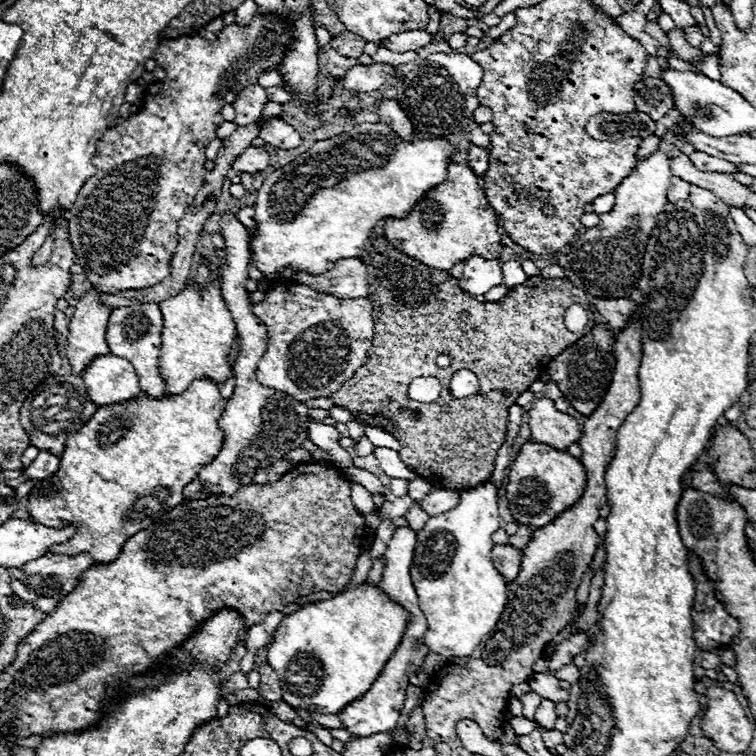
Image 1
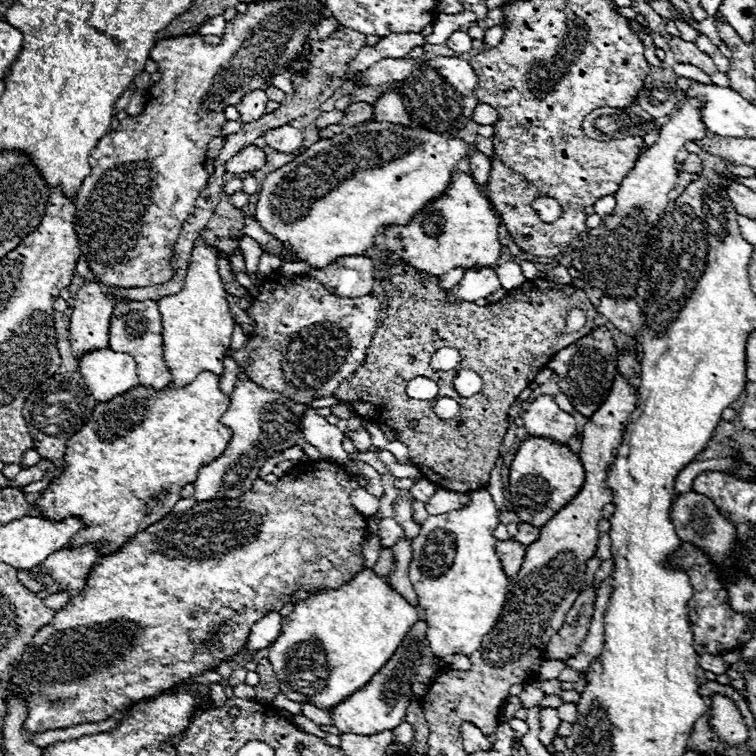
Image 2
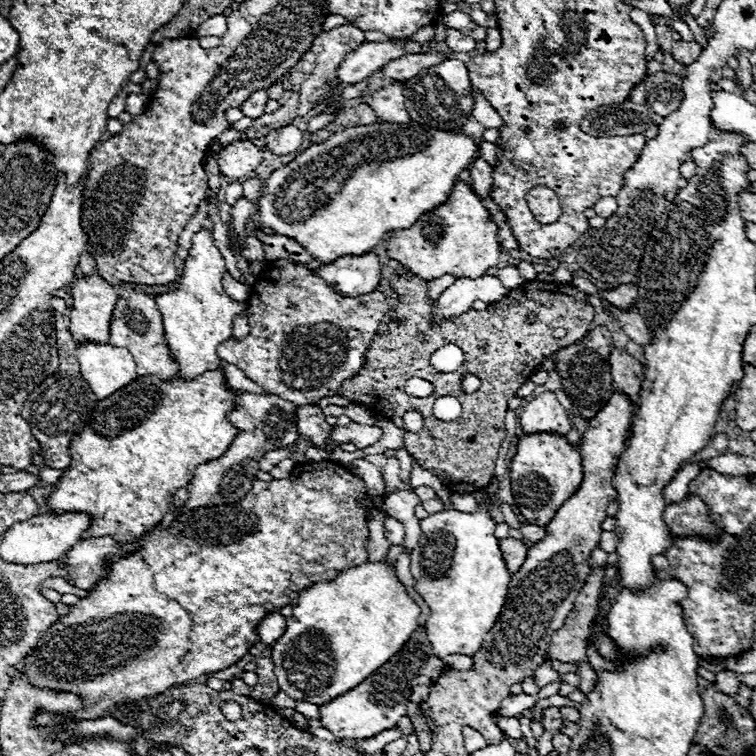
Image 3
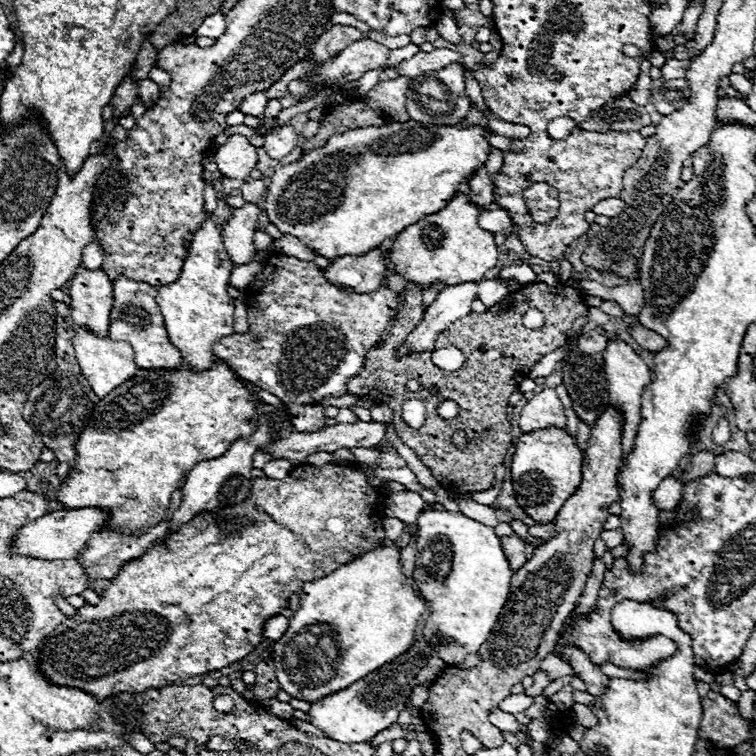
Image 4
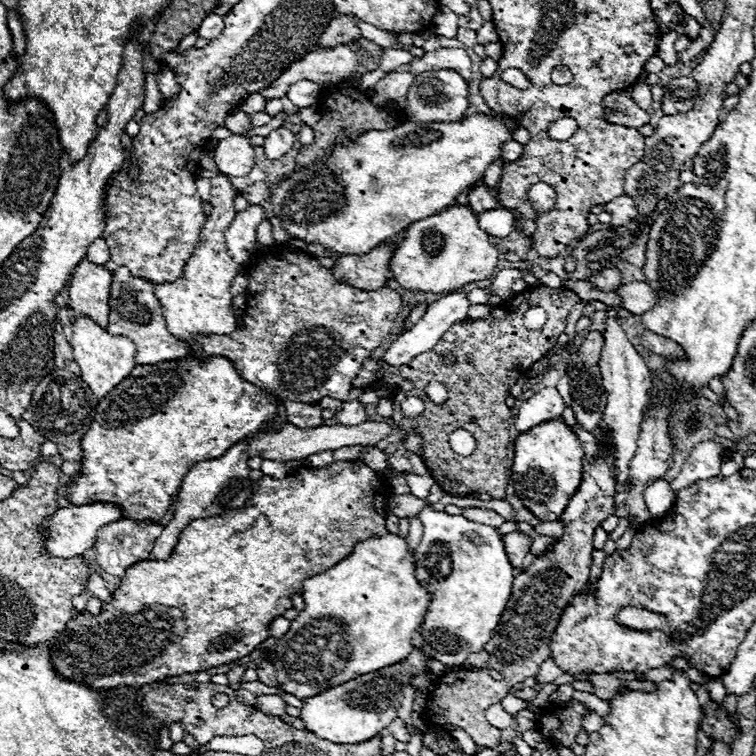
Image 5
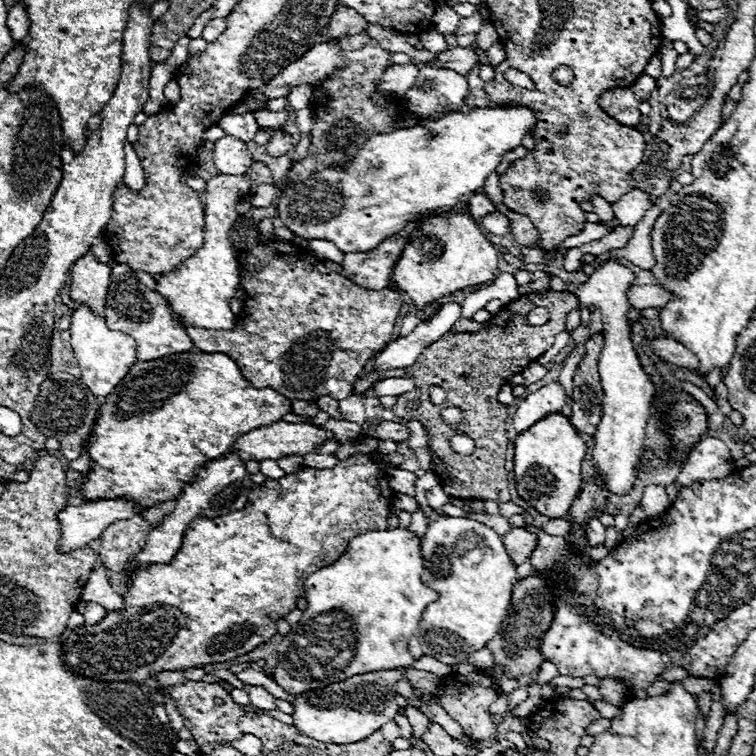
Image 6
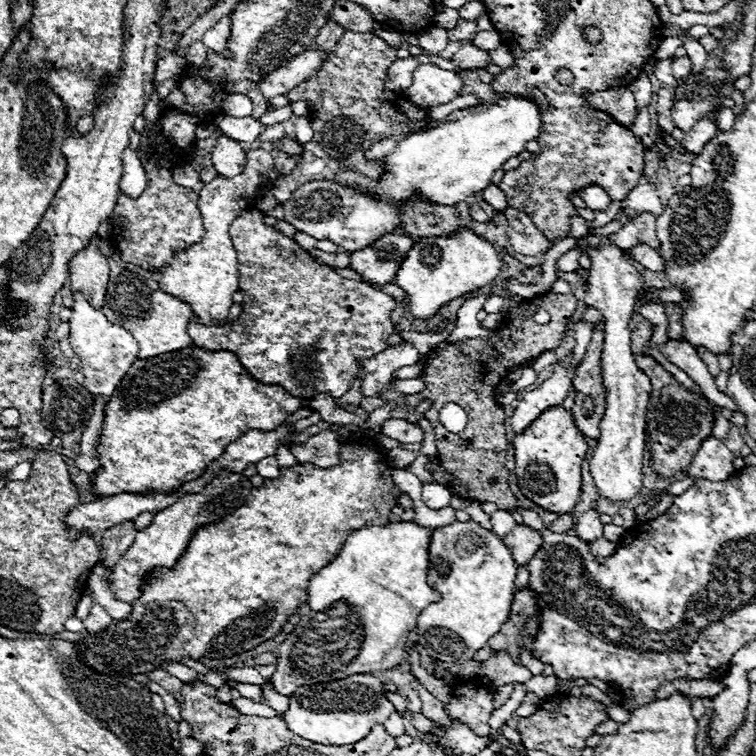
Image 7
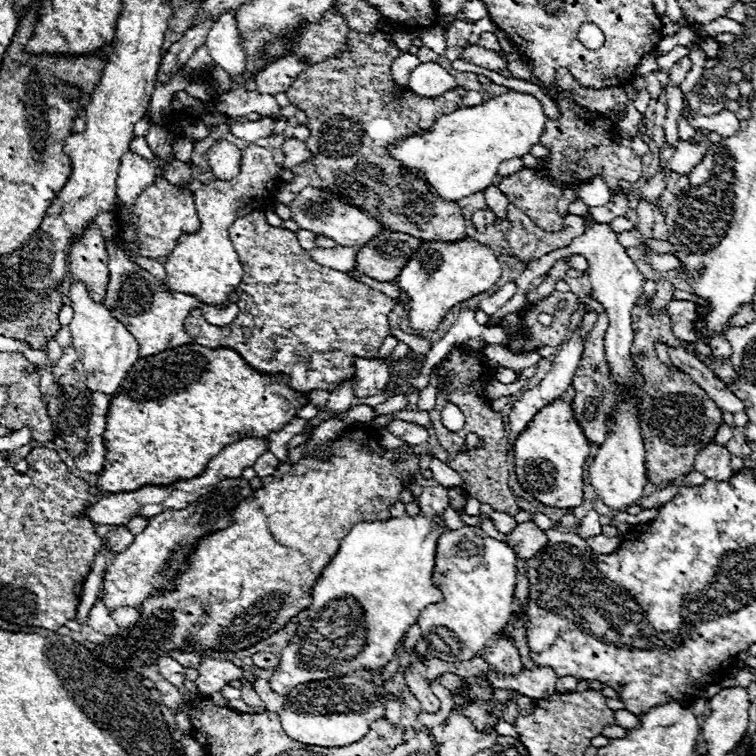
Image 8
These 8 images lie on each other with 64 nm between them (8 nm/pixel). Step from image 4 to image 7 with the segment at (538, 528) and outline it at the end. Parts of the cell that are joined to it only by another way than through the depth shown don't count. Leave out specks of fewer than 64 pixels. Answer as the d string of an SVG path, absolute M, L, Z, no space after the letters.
M562 514L558 520L554 520L548 528L556 530L556 532L568 532L574 526L574 518L570 514Z

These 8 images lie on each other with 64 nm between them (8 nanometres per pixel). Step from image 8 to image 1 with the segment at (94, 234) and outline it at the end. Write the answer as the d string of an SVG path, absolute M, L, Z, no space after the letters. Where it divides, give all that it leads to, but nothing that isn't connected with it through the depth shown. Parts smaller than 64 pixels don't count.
M94 288L84 292L84 296L78 300L70 320L66 346L74 374L80 376L92 358L110 352L106 342L110 312L112 310L100 302L100 292Z

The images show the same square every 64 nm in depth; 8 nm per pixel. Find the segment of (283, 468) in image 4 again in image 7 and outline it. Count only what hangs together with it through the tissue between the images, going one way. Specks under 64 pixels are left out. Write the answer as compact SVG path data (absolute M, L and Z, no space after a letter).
M268 456L268 458L262 458L256 462L256 472L262 478L276 478L280 474L280 466L274 456Z

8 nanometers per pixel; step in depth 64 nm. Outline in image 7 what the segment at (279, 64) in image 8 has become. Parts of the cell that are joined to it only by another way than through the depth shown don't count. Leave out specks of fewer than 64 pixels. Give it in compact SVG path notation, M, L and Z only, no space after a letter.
M306 50L302 52L302 56L294 56L294 60L288 60L286 64L282 64L282 68L276 68L270 76L264 76L262 82L258 82L262 96L270 100L278 94L290 92L294 84L300 84L304 78L312 76L324 60L326 54L316 50Z

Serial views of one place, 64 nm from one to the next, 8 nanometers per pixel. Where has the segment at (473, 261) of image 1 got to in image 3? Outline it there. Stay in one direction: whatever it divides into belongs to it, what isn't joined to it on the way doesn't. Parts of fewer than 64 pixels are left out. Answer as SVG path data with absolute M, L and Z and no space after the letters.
M480 276L476 280L460 278L450 288L446 288L434 304L434 322L450 320L454 316L462 316L472 308L474 300L482 300L486 304L494 304L508 294L508 288L496 276Z

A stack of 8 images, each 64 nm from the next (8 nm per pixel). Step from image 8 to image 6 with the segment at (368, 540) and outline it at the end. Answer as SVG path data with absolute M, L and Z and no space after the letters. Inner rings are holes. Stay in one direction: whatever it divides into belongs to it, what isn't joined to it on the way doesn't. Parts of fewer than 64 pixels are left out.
M436 486L436 490L430 488L430 490L426 492L426 502L428 502L428 506L432 506L432 508L442 508L444 504L448 504L448 500L450 500L450 496L442 490L442 486ZM401 527L388 528L386 530L368 530L360 536L354 536L354 540L350 540L346 552L330 566L314 572L310 578L306 578L304 582L304 592L306 592L306 602L308 602L308 610L302 614L302 620L298 624L292 626L292 630L282 638L282 642L278 644L278 656L276 656L276 668L274 668L274 682L286 692L286 694L302 694L302 692L308 692L308 690L314 690L314 688L324 688L332 682L340 682L340 680L346 680L350 676L356 676L356 674L366 674L366 672L376 672L376 670L392 670L392 668L414 668L414 665L419 665L420 669L433 672L440 678L445 678L451 673L451 667L432 658L431 656L422 656L420 659L415 660L410 656L408 652L408 640L410 636L416 634L418 630L418 624L420 624L420 618L422 618L422 612L426 610L426 606L434 600L438 600L438 592L434 592L432 588L428 588L424 582L422 582L422 572L424 572L424 558L422 558L422 552L420 552L420 544L422 544L422 538L414 535L408 529Z

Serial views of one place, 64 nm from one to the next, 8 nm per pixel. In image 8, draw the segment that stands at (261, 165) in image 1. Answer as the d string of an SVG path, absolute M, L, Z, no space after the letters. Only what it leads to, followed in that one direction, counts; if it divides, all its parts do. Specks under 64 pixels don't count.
M220 140L208 150L208 164L216 176L216 180L230 180L240 172L242 150L232 142Z

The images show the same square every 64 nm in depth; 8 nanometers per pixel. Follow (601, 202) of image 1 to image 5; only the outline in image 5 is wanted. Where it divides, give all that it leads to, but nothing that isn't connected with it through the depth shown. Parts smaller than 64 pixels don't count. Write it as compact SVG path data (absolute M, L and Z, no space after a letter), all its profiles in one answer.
M626 194L614 198L614 200L606 202L606 204L596 205L590 209L590 212L599 214L605 209L608 212L612 212L612 224L614 226L626 226L626 224L634 222L634 218L640 214L634 198L632 196L626 196Z

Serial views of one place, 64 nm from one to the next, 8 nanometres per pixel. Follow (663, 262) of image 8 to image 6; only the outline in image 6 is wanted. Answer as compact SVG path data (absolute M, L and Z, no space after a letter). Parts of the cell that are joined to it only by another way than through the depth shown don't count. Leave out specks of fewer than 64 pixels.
M658 206L650 208L650 210L644 214L644 218L638 222L636 232L634 232L634 236L632 236L632 240L628 242L626 248L612 250L612 252L606 252L606 254L598 256L594 264L590 264L590 266L582 266L582 272L590 276L590 274L594 272L594 266L596 266L598 262L604 262L608 256L626 258L626 260L630 260L632 264L636 264L636 266L640 266L640 268L644 268L644 270L652 270L654 264L656 264L656 260L654 260L654 254L652 254L650 230L652 230L652 224L656 222L656 218L660 216L660 212L662 212L662 210L660 210Z

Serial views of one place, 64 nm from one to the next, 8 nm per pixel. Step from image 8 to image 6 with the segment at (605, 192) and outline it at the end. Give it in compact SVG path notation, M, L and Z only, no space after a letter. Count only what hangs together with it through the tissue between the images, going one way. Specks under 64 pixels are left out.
M592 194L592 196L590 196L590 204L594 206L594 212L600 216L600 220L612 220L614 212L612 212L612 206L610 206L608 200L604 200L602 196Z

